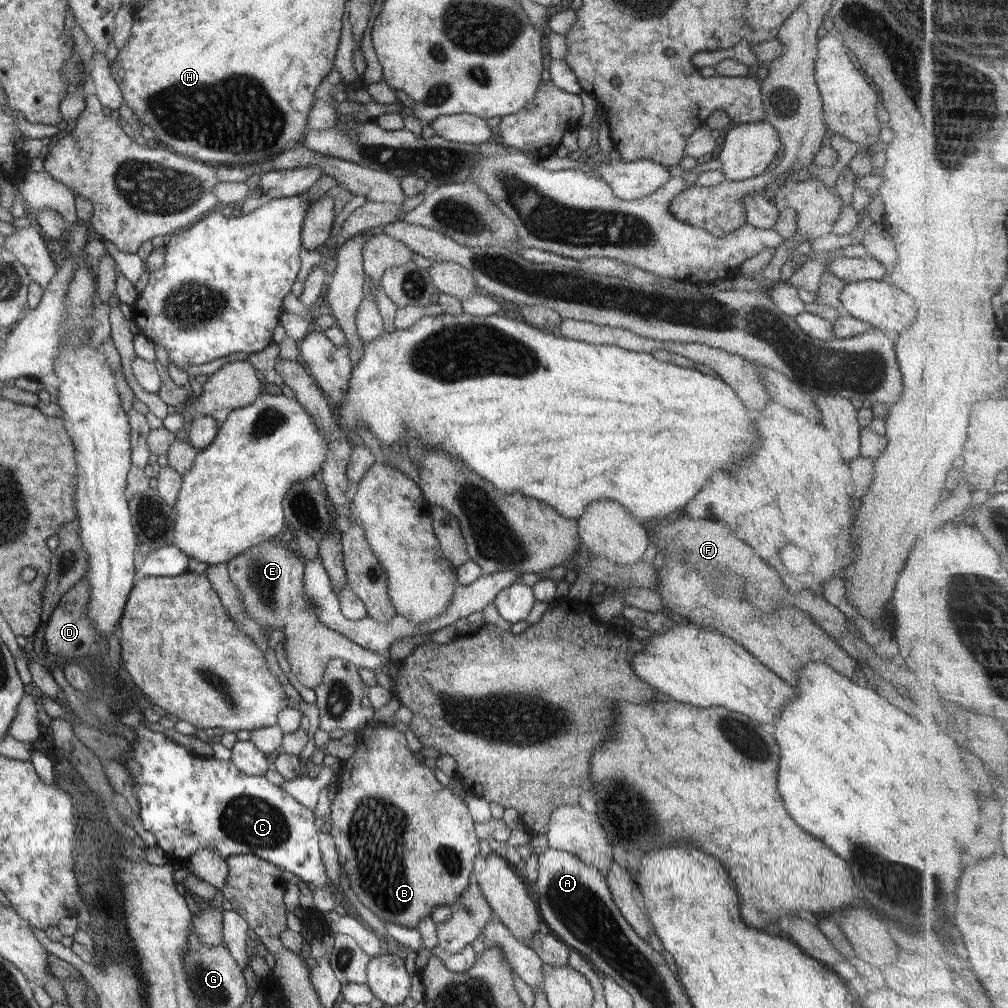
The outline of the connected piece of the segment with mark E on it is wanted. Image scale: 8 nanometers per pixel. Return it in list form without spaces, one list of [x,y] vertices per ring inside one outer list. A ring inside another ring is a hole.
[[[271,540],[253,546],[245,553],[226,562],[231,582],[242,596],[245,617],[251,618],[264,634],[272,630],[283,630],[283,644],[290,671],[305,687],[312,690],[321,680],[324,666],[329,659],[343,659],[358,669],[375,670],[389,660],[389,656],[362,648],[348,638],[329,630],[317,621],[313,607],[302,594],[303,560],[294,556],[296,552],[271,544]]]

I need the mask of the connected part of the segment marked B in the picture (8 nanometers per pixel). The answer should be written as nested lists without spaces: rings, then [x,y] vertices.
[[[373,722],[364,725],[358,730],[355,736],[353,754],[347,760],[341,760],[337,773],[336,793],[333,800],[330,801],[330,835],[336,850],[336,857],[340,872],[347,876],[351,892],[357,896],[357,900],[373,912],[382,922],[392,922],[407,928],[417,928],[417,923],[421,918],[430,916],[431,912],[439,906],[454,907],[459,895],[467,888],[472,881],[470,873],[472,872],[472,862],[478,854],[476,832],[474,831],[474,820],[469,814],[468,808],[463,804],[459,796],[454,795],[451,788],[444,787],[433,776],[433,771],[424,766],[415,758],[415,754],[407,747],[407,742],[403,733],[393,727],[375,724]]]

